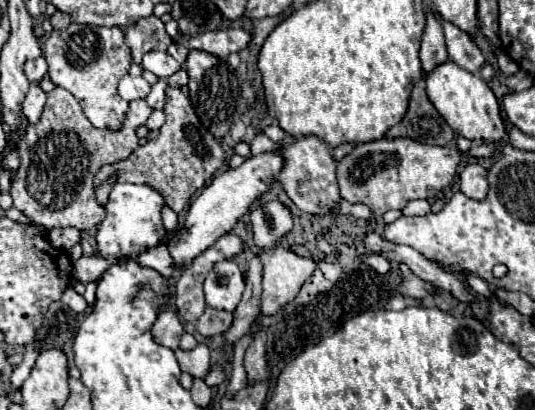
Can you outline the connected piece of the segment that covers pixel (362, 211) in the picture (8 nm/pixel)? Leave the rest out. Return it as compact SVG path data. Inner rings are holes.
M342 201L338 209L340 209L340 213L344 213L344 215L352 215L352 217L356 217L356 219L370 219L370 211L368 211L368 207L362 205L362 203L358 203L358 205L350 205L350 203Z

